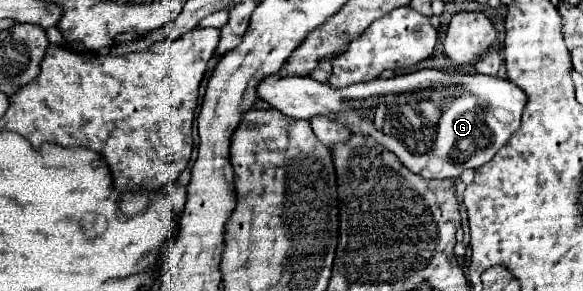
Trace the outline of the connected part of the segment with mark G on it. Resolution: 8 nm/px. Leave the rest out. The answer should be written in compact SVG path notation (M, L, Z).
M435 68L349 88L329 88L309 76L271 74L259 82L257 96L291 118L311 120L319 114L345 124L351 132L365 132L423 178L457 178L461 168L479 168L489 162L517 132L525 108L525 92L509 80L485 74L449 74Z

